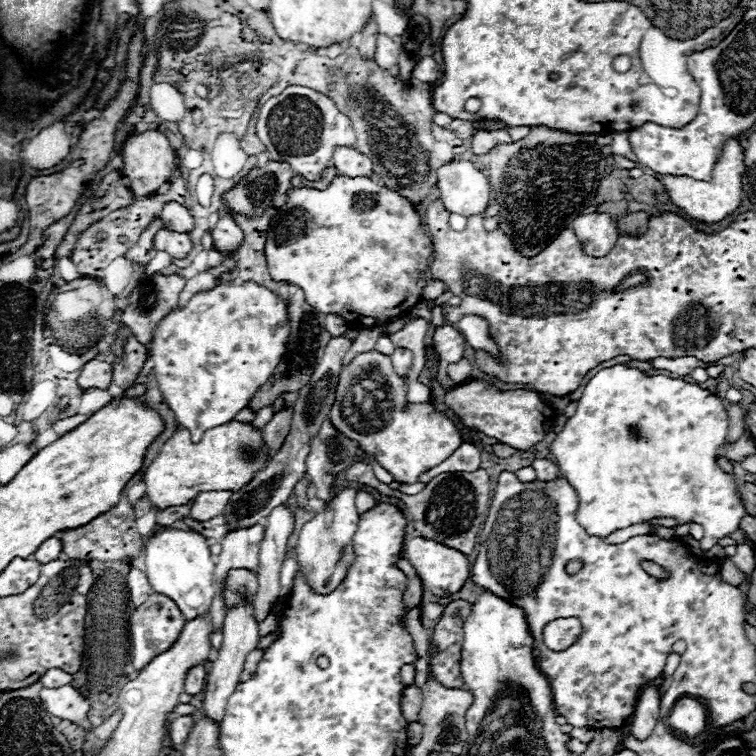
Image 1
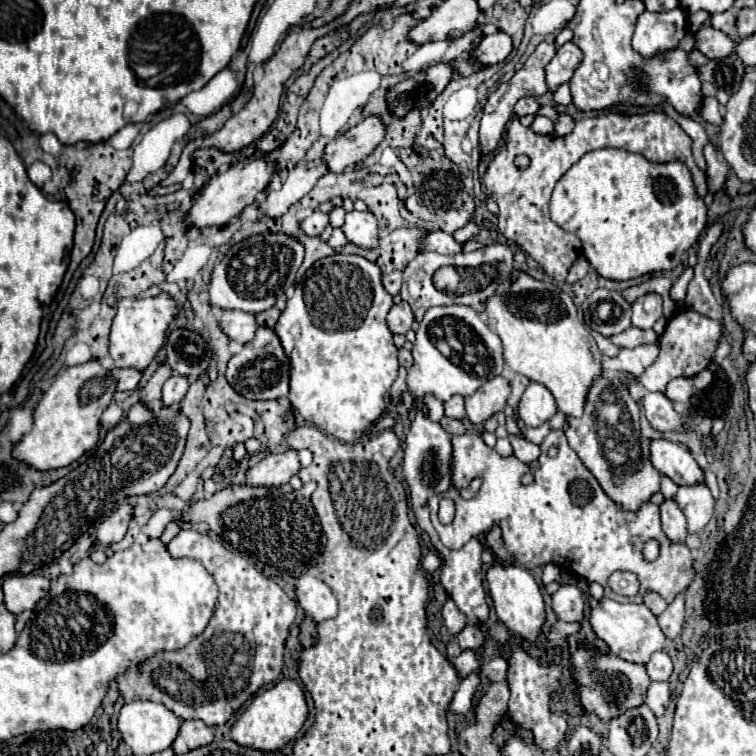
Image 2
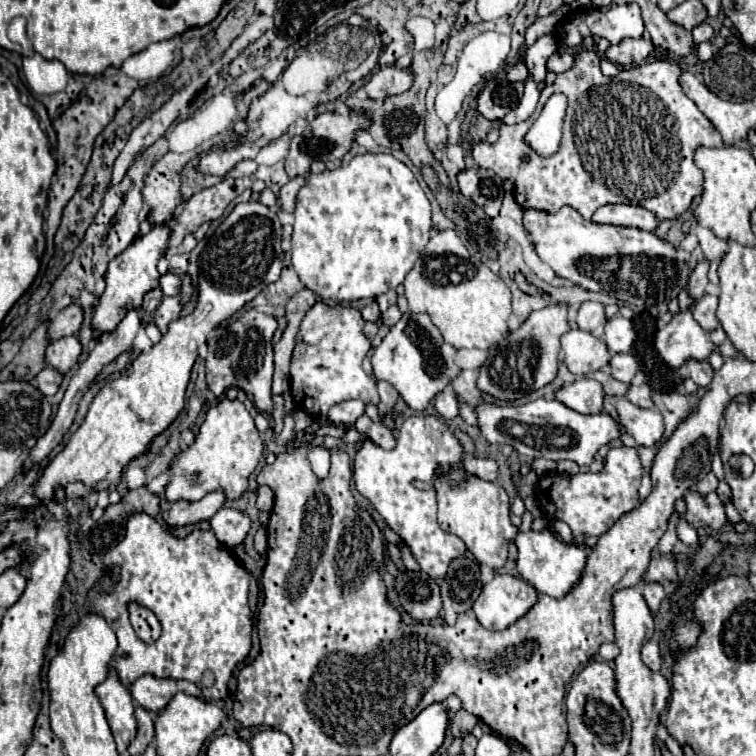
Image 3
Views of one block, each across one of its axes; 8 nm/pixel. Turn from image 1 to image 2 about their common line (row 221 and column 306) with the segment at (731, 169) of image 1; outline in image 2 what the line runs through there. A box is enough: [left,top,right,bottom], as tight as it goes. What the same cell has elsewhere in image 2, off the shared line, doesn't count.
[230,678,308,750]

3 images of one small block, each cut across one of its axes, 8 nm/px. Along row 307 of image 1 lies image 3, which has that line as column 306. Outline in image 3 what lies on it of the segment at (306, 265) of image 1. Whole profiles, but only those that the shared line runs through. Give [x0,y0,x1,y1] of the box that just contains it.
[290,302,378,420]

